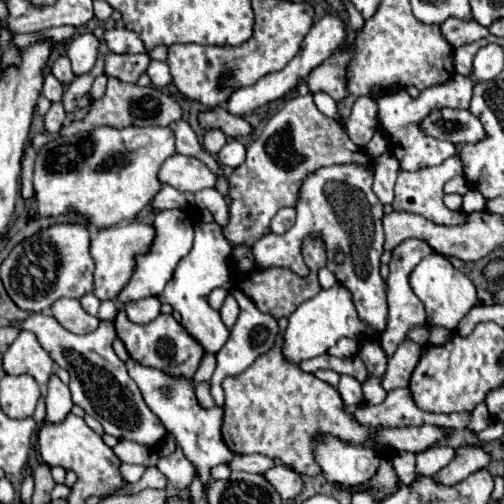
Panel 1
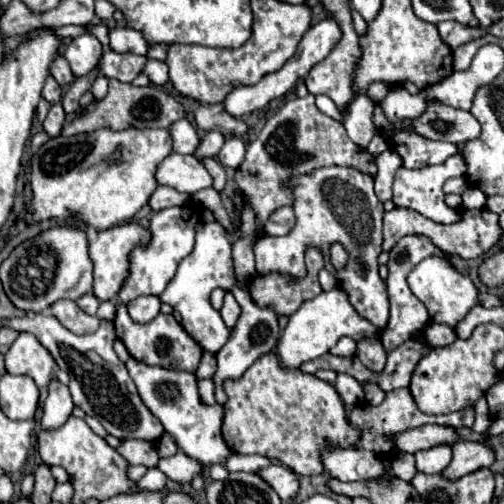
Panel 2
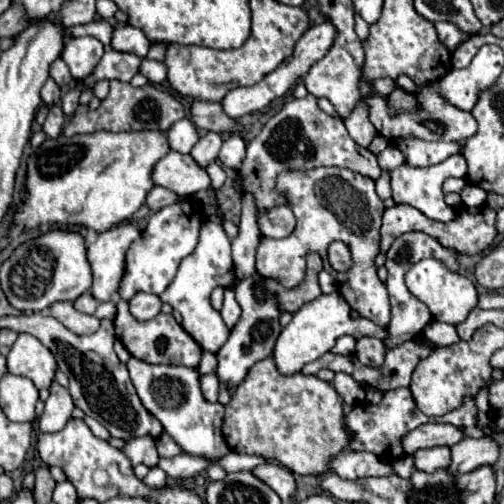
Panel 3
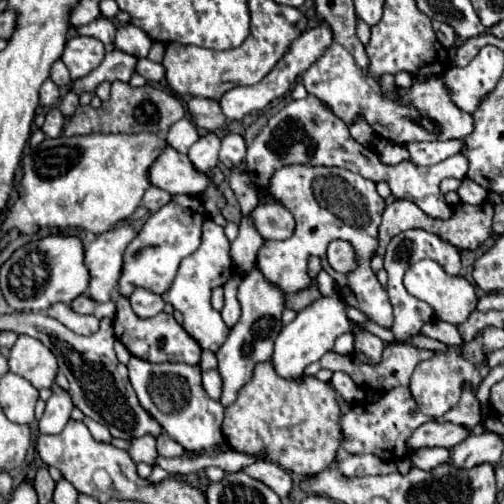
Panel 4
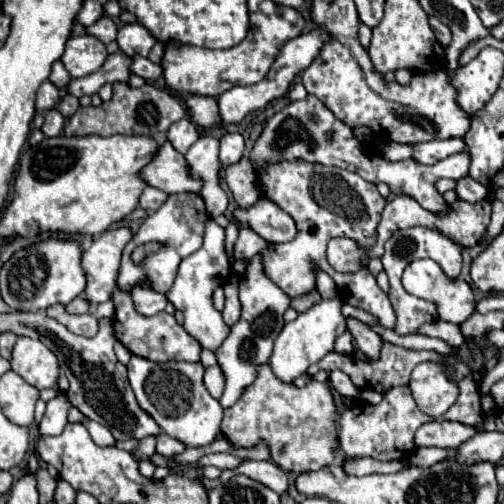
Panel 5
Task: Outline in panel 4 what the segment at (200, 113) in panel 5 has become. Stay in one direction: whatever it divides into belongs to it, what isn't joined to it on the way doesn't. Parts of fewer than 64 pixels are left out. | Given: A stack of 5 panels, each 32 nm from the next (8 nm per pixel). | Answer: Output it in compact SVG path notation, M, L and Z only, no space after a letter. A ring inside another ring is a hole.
M194 96L188 102L188 110L190 110L192 122L198 128L204 128L208 132L216 132L216 130L222 130L222 126L226 126L226 118L220 112L220 104L216 100Z

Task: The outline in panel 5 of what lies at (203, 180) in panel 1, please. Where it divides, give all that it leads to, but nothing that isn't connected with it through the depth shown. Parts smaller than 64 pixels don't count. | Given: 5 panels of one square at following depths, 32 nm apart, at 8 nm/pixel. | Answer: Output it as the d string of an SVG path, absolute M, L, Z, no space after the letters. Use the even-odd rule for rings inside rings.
M162 140L154 158L140 170L140 178L166 194L178 192L198 192L200 180L192 180L188 176L188 166L184 156L174 150L168 140Z

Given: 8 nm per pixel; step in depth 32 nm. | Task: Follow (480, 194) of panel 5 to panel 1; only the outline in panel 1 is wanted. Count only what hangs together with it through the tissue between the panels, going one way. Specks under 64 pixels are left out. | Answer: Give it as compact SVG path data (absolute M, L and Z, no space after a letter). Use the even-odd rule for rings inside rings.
M470 188L470 190L464 194L462 210L464 210L464 212L474 212L474 210L484 210L484 208L486 208L486 198L484 198L476 188Z

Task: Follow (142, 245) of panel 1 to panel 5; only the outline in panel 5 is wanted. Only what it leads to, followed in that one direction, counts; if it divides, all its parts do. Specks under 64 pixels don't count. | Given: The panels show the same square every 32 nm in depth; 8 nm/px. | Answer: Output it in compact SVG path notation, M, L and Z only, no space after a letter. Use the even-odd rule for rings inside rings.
M112 228L106 230L100 238L96 238L90 250L82 254L82 268L86 274L84 298L92 306L110 300L110 294L116 288L120 256L130 238L130 228Z

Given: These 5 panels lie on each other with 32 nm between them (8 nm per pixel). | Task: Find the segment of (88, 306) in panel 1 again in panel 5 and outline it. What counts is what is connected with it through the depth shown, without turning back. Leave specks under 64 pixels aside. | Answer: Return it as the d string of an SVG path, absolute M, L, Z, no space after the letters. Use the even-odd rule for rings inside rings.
M78 296L78 298L74 298L74 300L66 306L66 312L68 312L68 314L86 314L86 312L90 312L90 304L88 304L82 296Z

